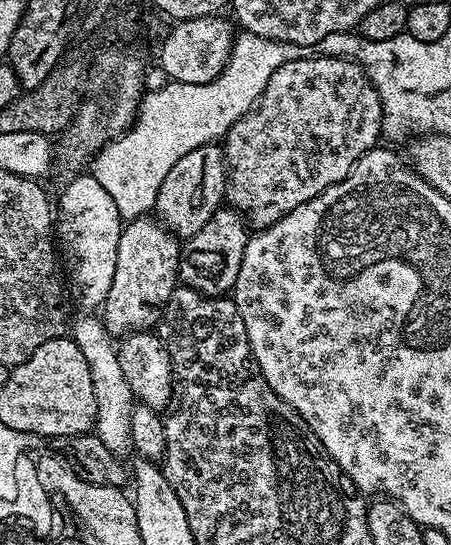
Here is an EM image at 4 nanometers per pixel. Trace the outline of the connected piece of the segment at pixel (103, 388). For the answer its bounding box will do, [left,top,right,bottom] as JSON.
[69,313,136,456]

